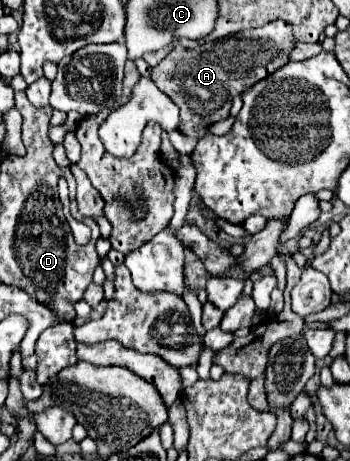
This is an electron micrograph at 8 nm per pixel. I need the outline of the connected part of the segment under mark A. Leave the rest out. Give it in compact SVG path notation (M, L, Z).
M272 22L262 28L242 30L228 38L202 44L194 50L180 46L180 52L172 50L158 66L150 70L150 78L180 108L178 130L186 136L202 138L208 134L208 124L228 118L234 96L282 68L290 60L290 52L294 48L296 38L292 34L292 26L288 22Z

